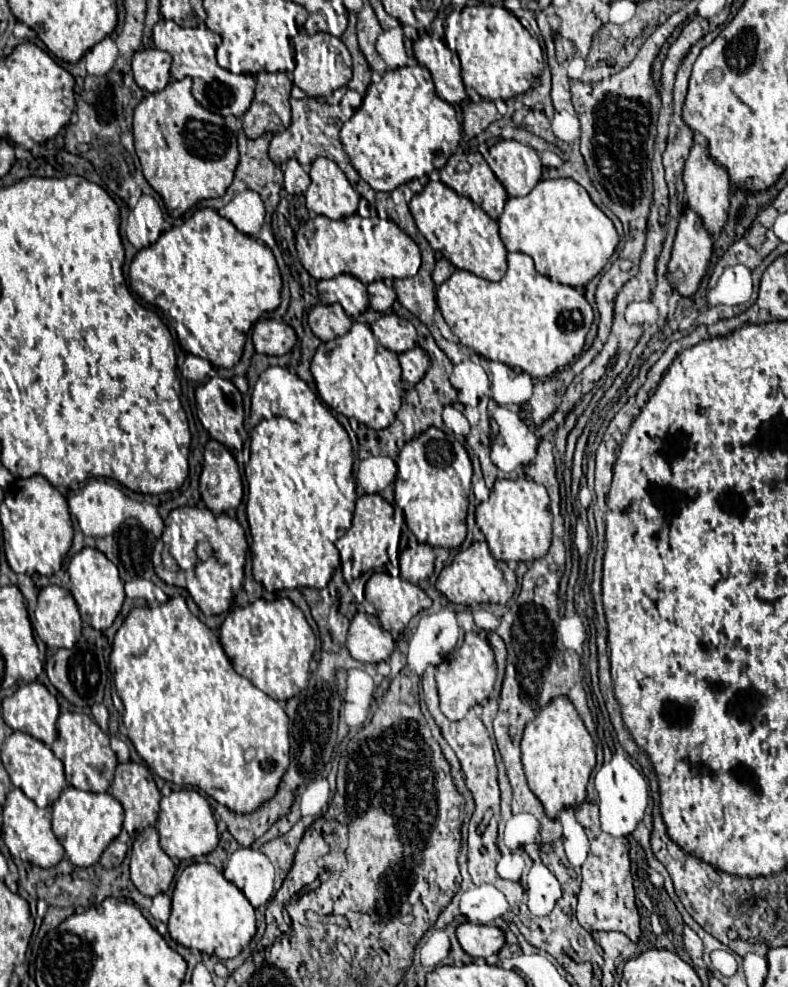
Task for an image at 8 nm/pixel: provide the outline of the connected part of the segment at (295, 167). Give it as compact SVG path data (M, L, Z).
M289 160L285 166L285 190L289 194L303 194L309 184L309 174L301 168L301 164L297 160Z

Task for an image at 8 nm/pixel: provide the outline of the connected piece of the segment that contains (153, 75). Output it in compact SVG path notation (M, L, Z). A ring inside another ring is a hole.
M147 48L147 50L139 50L133 56L133 74L135 74L135 82L145 88L147 92L161 92L171 76L169 76L169 68L171 68L171 56L163 50L157 48Z

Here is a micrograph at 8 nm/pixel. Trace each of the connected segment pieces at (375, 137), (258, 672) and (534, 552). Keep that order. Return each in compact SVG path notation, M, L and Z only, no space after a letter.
M403 66L397 70L387 70L379 82L371 82L369 90L363 96L363 104L341 128L341 144L349 154L353 168L373 190L381 192L391 192L413 178L421 180L429 172L443 168L449 156L457 150L459 140L461 124L457 120L457 112L449 102L437 96L431 74L423 66Z
M289 598L255 600L245 608L231 610L221 626L221 646L241 676L281 704L305 690L309 682L315 634L305 614Z
M495 480L491 496L477 508L477 526L487 538L495 560L531 562L549 552L551 546L551 510L545 486L533 480Z

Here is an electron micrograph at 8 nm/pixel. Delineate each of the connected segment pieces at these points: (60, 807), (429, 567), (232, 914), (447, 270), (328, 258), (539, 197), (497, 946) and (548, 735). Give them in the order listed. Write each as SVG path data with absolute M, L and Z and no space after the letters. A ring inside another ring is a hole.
M69 786L53 804L53 832L75 866L91 866L99 862L103 850L119 836L121 824L123 806L107 792L83 792Z
M410 533L406 549L399 555L400 577L412 584L419 584L433 574L434 561L434 549L419 543Z
M207 862L187 866L173 890L173 910L169 918L169 934L185 948L215 954L217 958L235 958L255 934L255 908L245 894L229 882L221 870Z
M439 258L437 260L437 266L435 266L433 270L433 282L434 284L441 284L441 282L445 282L451 274L455 272L455 266L447 260L447 258Z
M359 214L343 220L329 220L327 216L309 220L297 234L297 250L303 268L315 280L351 274L369 284L375 280L415 276L421 266L419 246L393 220L381 220L373 224L369 218L361 218ZM307 230L313 230L313 236L307 236Z
M557 178L557 180L541 180L527 196L523 198L509 198L505 202L505 210L499 218L499 232L501 240L505 240L505 248L509 252L523 252L535 260L535 268L539 274L551 278L553 282L567 284L567 286L585 286L591 282L603 266L613 256L619 236L611 218L607 218L589 198L587 190L573 182L571 178Z
M471 922L457 926L457 940L463 950L475 958L487 958L505 946L505 934L501 928Z
M551 698L549 704L525 724L521 758L529 788L545 806L549 818L555 818L561 808L577 806L585 800L585 788L595 766L595 744L569 698Z

